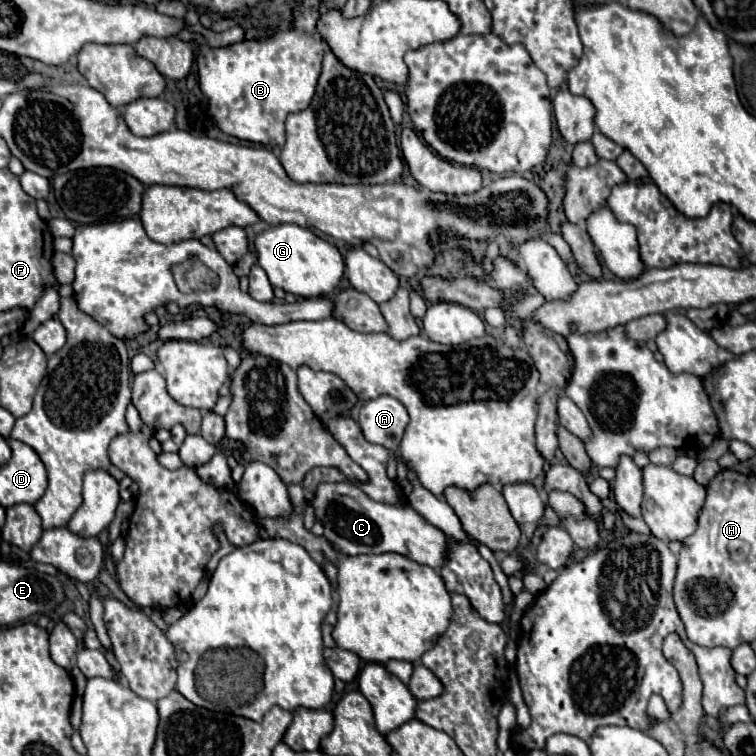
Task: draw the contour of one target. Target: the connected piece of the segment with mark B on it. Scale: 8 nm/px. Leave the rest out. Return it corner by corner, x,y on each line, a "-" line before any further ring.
288,28
288,32
276,32
258,40
242,40
228,46
212,48
200,44
198,48
198,84
209,101
209,109
224,134
234,138
256,142
256,144
278,144
286,142
284,120
290,112
304,110
316,90
316,82
322,70
322,56
328,50
326,44
312,44
310,36
302,36
300,28

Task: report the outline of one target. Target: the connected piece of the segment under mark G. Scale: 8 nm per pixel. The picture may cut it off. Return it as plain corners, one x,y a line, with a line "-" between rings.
280,224
260,232
254,240
258,264
270,278
272,286
302,298
330,296
344,276
344,258
336,246
318,238
312,230
298,224

